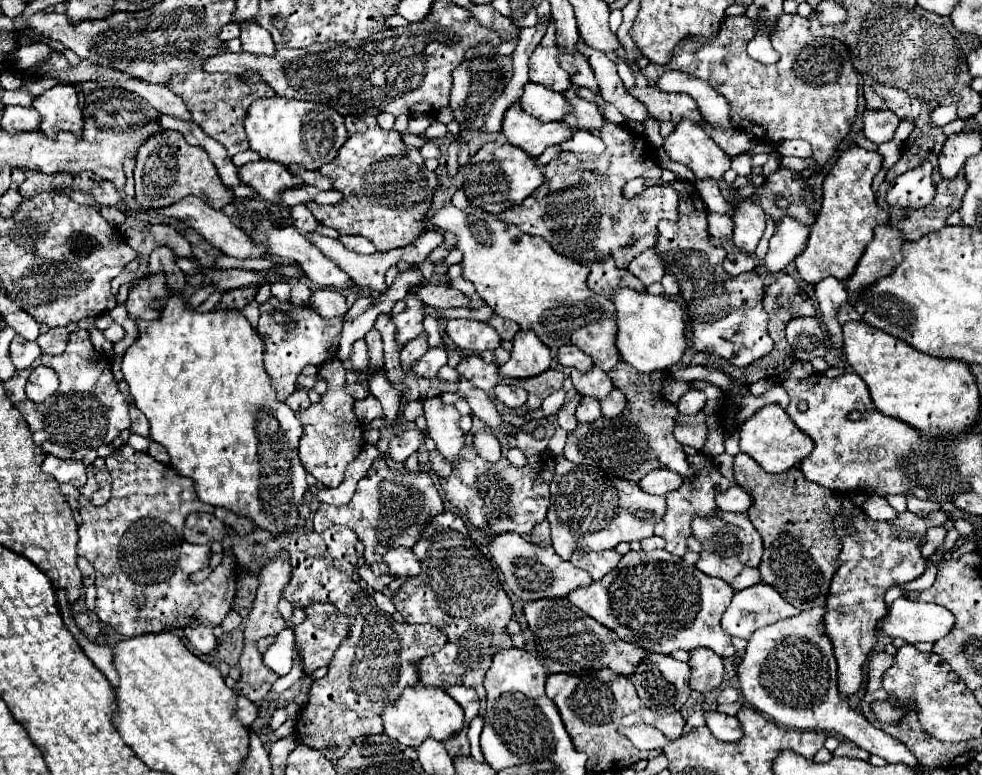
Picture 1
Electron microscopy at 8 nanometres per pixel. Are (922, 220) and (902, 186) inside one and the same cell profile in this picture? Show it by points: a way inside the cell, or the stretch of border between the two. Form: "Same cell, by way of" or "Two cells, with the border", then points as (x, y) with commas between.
Two cells, with the border (912, 211), (930, 205), (934, 201), (935, 184), (933, 181), (933, 169)

